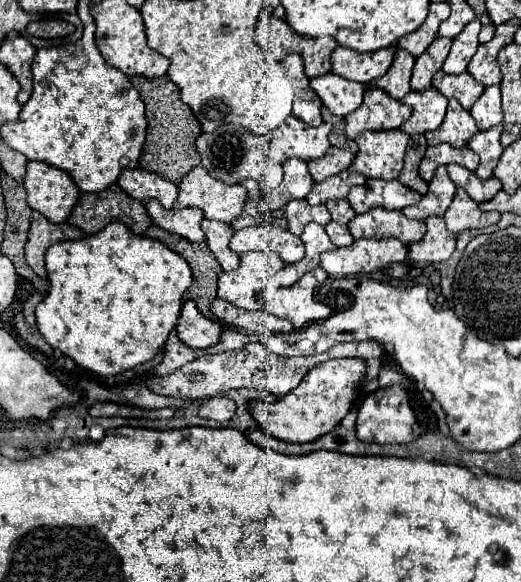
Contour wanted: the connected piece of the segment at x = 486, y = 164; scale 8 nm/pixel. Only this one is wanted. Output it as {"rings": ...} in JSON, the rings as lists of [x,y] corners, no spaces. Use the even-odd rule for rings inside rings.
{"rings":[[[496,125],[496,127],[490,127],[486,131],[480,131],[476,133],[470,141],[468,141],[468,147],[478,153],[480,157],[480,165],[478,169],[474,171],[480,179],[488,179],[492,177],[492,171],[502,155],[502,145],[500,145],[500,133],[502,133],[502,125]]]}

